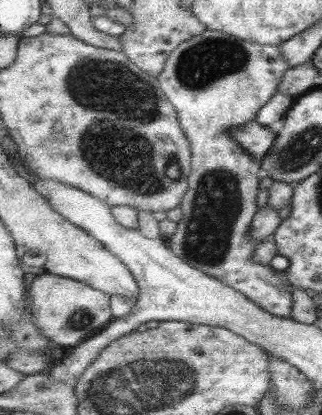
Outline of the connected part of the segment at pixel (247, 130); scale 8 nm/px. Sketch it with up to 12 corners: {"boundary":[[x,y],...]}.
{"boundary":[[254,122],[228,130],[232,141],[256,159],[267,155],[275,137]]}

